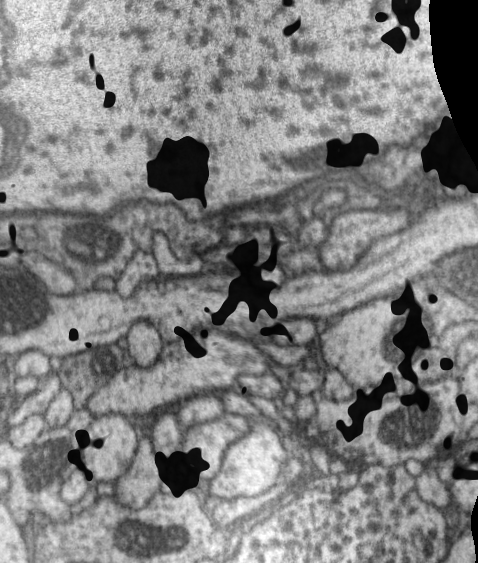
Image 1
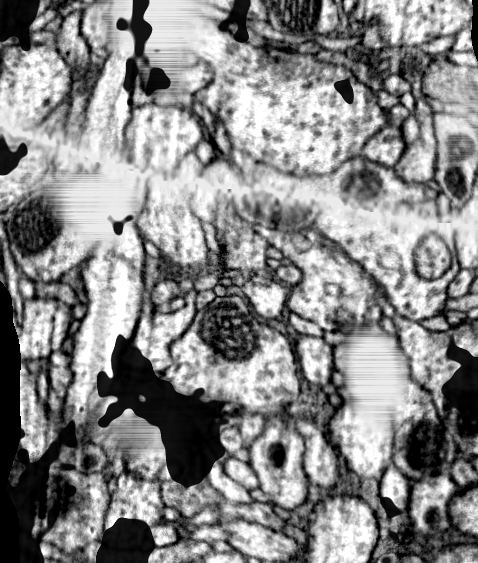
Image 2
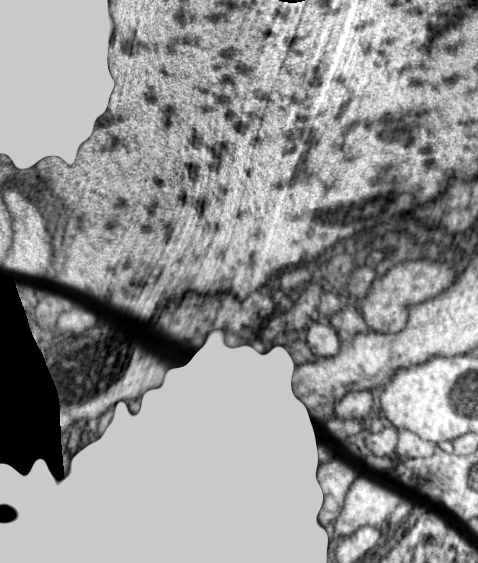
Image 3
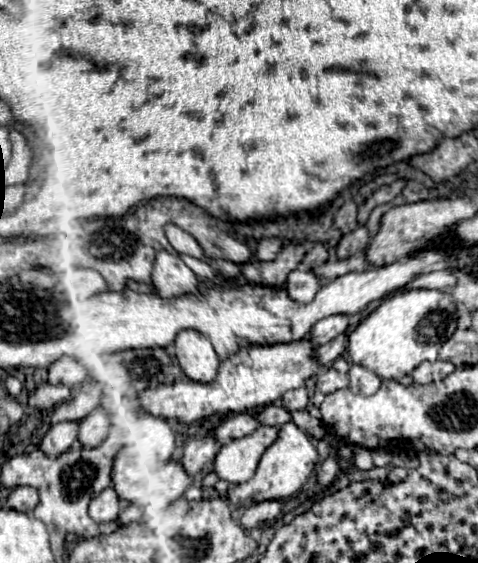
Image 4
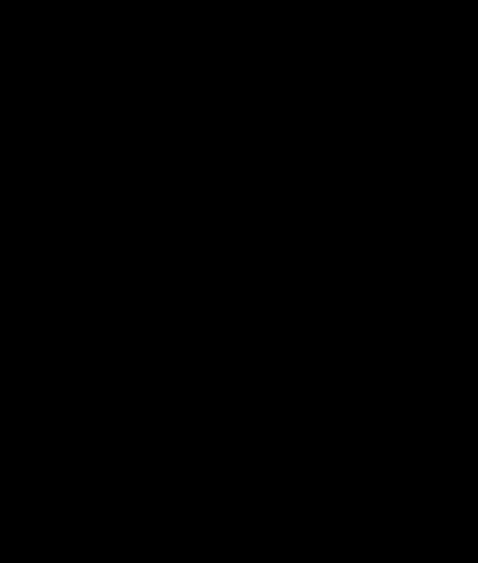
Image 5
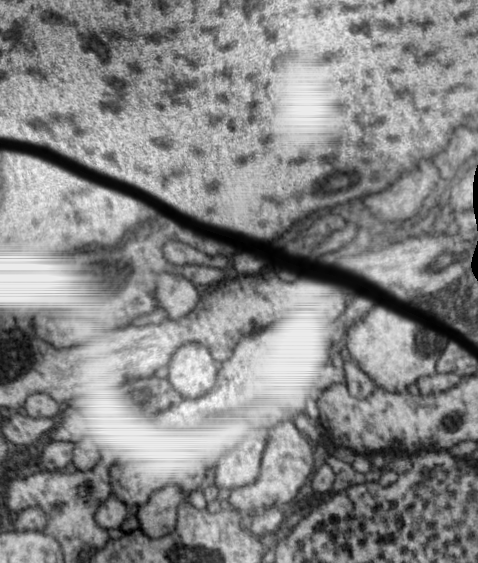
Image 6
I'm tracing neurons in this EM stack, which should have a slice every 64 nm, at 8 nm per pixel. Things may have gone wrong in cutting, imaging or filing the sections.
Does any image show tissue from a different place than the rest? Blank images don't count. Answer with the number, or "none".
2

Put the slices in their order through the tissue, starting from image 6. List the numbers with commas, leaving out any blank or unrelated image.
6, 4, 1, 3

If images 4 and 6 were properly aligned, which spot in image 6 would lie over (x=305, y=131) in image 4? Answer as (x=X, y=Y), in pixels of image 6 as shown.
(x=248, y=172)

